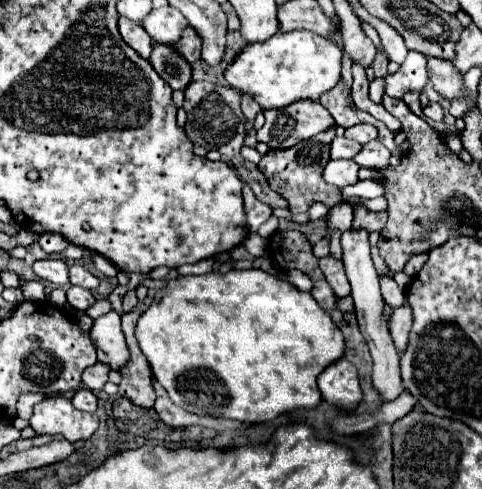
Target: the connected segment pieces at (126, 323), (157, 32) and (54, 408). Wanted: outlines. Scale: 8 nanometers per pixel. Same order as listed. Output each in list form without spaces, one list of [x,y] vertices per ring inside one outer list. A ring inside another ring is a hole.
[[[129,312],[129,314],[123,314],[123,332],[125,332],[125,338],[127,338],[127,346],[129,348],[139,348],[137,340],[135,340],[135,334],[133,334],[133,328],[135,328],[135,322],[139,318],[141,312]]]
[[[163,6],[159,10],[151,10],[147,20],[141,22],[145,32],[161,44],[175,44],[181,32],[187,28],[187,20],[183,14],[171,6]]]
[[[49,396],[35,404],[29,420],[37,434],[61,434],[69,442],[87,440],[99,426],[97,414],[77,410],[65,396]]]

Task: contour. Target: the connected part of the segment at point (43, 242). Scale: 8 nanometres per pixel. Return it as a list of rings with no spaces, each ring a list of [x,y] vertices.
[[[43,234],[43,236],[39,236],[39,246],[45,250],[45,252],[65,252],[67,250],[67,240],[65,238],[61,238],[61,236],[57,236],[57,234]]]

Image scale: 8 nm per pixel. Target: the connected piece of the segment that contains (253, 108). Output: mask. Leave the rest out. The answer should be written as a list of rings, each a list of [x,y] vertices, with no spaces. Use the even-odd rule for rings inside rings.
[[[241,94],[241,110],[243,110],[245,118],[247,118],[249,122],[253,122],[253,120],[255,120],[255,114],[257,114],[261,108],[259,108],[259,104],[255,104],[255,100],[251,100],[251,96]]]

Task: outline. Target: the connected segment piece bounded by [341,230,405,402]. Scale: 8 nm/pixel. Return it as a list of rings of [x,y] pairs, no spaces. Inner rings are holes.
[[[359,230],[359,232],[343,232],[341,234],[341,246],[343,246],[343,264],[345,264],[345,272],[347,278],[351,282],[351,296],[355,300],[355,314],[357,314],[357,322],[361,328],[363,338],[367,340],[371,358],[373,358],[373,386],[379,390],[379,394],[383,396],[383,400],[395,400],[403,390],[403,382],[401,382],[401,368],[399,368],[399,352],[393,346],[387,322],[385,322],[385,300],[381,296],[379,290],[379,276],[375,272],[371,254],[369,254],[369,240],[367,240],[367,232]]]

